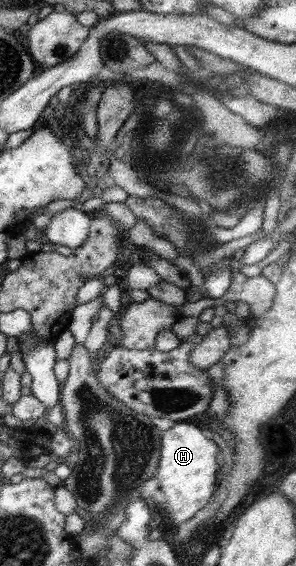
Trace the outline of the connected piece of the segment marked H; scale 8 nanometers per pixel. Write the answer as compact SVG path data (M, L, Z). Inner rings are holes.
M187 421L177 422L161 435L161 454L155 478L166 495L168 517L174 525L191 519L213 497L218 489L217 445L201 433L201 429Z

